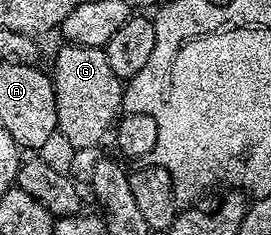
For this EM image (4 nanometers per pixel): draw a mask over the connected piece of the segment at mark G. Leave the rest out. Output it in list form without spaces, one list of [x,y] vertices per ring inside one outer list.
[[[63,45],[55,55],[55,68],[49,71],[57,101],[58,134],[71,147],[87,151],[95,147],[116,126],[123,111],[124,80],[113,73],[102,47]]]

